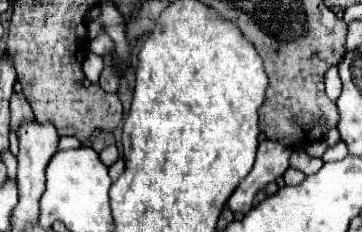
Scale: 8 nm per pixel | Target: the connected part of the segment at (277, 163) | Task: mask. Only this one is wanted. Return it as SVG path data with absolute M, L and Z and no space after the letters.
M263 140L257 148L253 170L239 182L227 206L233 212L247 214L251 210L251 202L257 190L273 182L277 176L283 176L283 172L289 168L289 154L291 150L285 148L283 144L277 144L275 140Z

